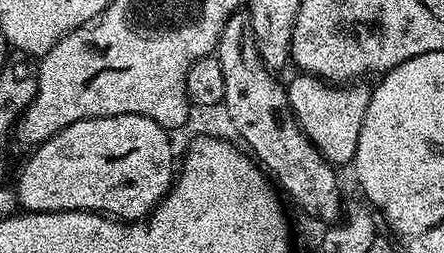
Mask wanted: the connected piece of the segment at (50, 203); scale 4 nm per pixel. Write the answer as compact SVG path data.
M124 114L123 116L107 116L106 118L88 118L79 120L67 128L63 128L58 134L41 143L32 151L33 154L25 162L25 167L21 170L21 175L17 178L17 202L22 211L25 212L63 212L64 210L86 210L92 214L103 214L110 218L115 218L123 222L136 222L146 218L162 198L169 192L170 186L175 181L175 162L173 166L173 146L169 143L170 131L164 130L155 120L147 116L135 116L134 114Z

